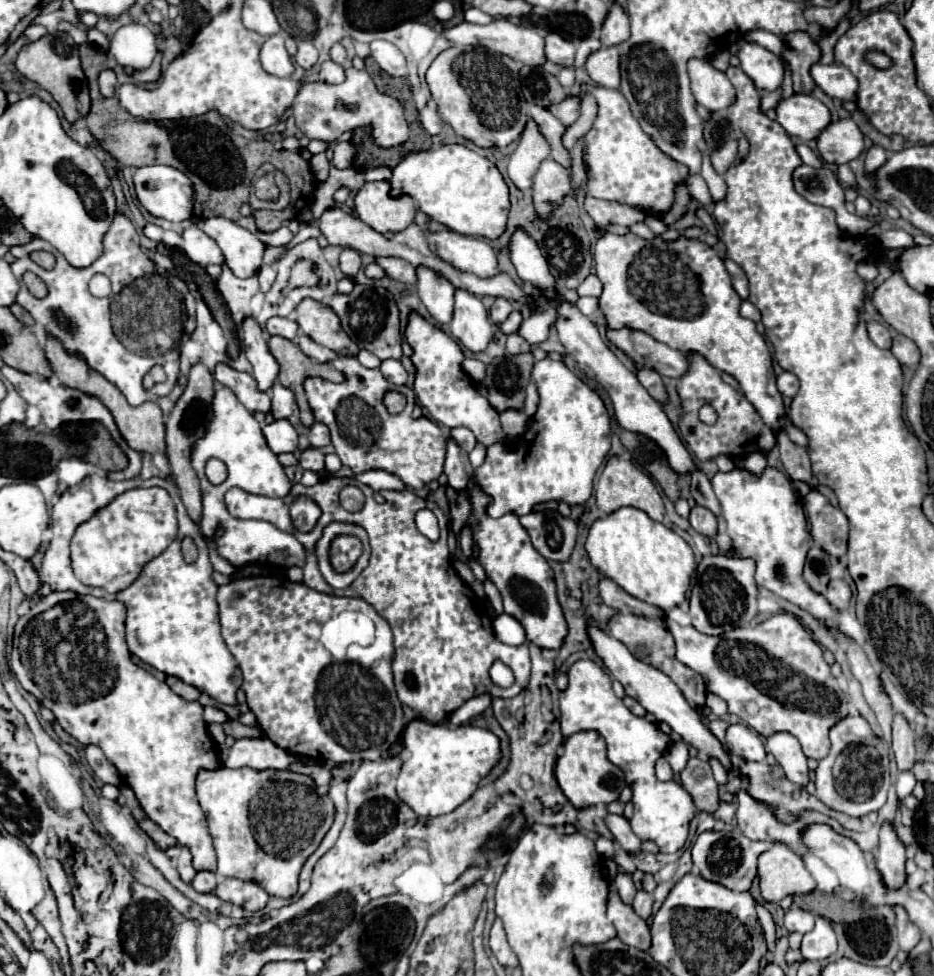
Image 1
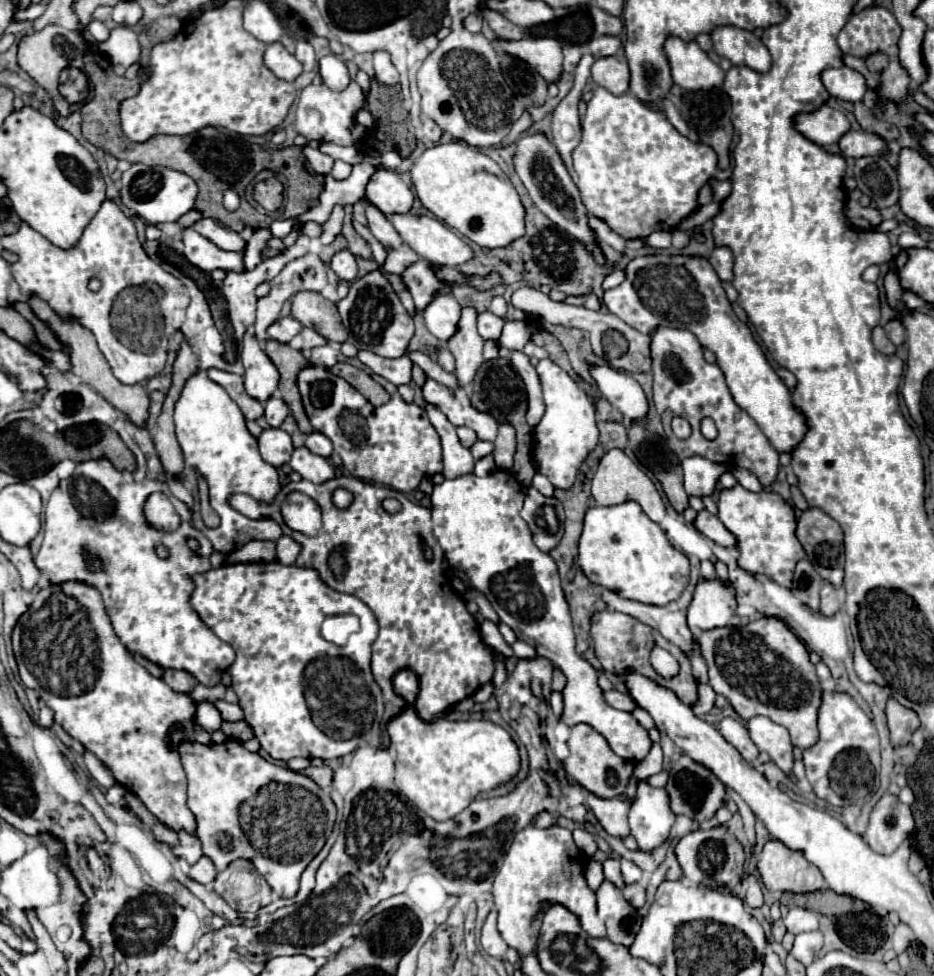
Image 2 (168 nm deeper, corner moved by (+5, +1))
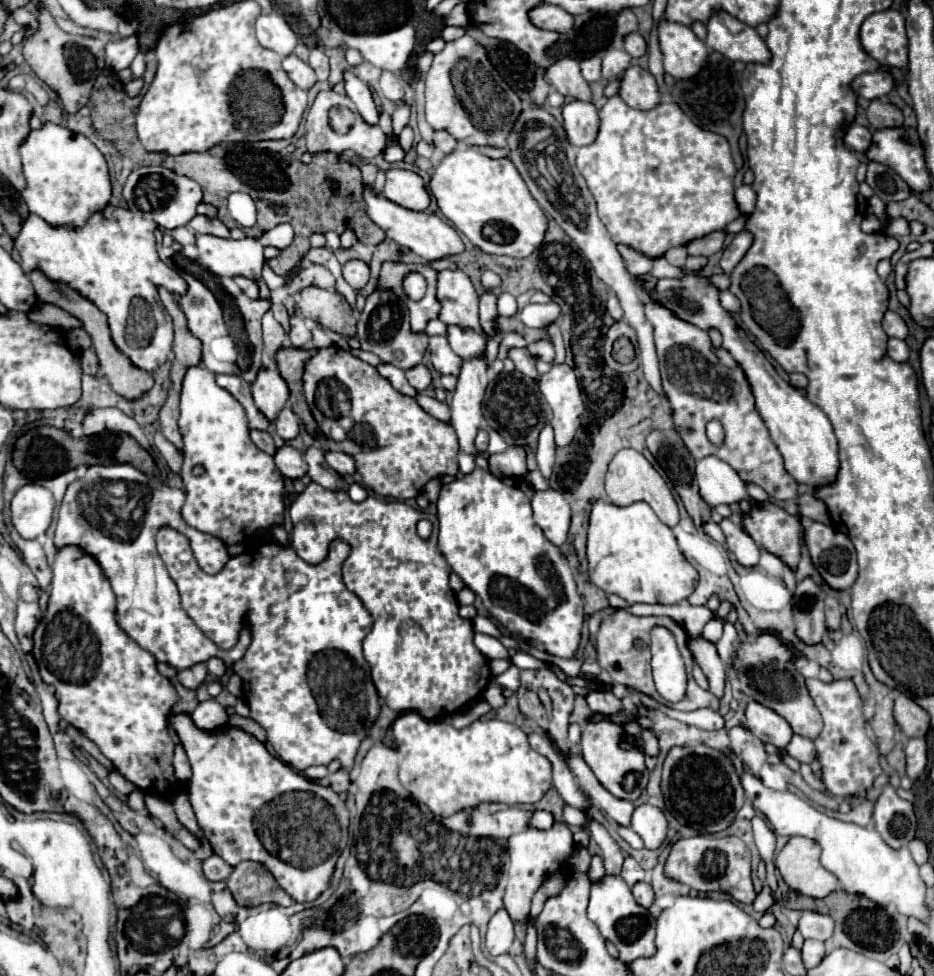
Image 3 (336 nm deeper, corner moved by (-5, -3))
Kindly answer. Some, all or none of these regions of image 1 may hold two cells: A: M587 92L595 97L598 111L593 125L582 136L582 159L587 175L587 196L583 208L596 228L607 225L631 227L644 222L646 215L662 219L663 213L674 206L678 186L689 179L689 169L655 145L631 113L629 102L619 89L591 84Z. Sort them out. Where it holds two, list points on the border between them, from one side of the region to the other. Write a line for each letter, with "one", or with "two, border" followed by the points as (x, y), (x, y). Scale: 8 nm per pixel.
A: two, border (587, 195), (637, 207), (645, 215)

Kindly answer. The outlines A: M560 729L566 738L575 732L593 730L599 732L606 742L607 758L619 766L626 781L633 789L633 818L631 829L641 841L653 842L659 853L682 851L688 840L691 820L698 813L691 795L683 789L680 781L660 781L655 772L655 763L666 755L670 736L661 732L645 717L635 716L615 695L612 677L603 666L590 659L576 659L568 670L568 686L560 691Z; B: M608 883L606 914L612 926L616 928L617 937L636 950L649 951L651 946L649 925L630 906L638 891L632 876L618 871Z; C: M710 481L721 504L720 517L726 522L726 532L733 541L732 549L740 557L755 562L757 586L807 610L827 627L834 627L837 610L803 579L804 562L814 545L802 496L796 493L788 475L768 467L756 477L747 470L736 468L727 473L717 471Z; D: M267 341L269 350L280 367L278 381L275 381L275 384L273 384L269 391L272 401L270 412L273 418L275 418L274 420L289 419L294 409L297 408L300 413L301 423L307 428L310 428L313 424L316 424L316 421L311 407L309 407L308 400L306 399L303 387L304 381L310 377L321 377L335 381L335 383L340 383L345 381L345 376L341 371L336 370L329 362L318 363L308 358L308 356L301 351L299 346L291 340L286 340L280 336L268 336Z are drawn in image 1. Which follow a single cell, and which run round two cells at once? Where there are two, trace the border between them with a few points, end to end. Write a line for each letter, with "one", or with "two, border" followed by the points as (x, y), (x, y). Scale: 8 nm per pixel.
A: one
B: two, border (612, 880), (618, 895), (629, 905)
C: one
D: two, border (278, 381), (292, 392), (297, 407)

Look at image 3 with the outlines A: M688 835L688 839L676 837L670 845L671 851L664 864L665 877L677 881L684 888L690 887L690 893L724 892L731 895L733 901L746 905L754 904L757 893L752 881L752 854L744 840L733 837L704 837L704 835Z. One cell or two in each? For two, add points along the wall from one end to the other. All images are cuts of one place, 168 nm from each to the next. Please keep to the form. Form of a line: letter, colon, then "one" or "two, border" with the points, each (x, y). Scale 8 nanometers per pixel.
A: one

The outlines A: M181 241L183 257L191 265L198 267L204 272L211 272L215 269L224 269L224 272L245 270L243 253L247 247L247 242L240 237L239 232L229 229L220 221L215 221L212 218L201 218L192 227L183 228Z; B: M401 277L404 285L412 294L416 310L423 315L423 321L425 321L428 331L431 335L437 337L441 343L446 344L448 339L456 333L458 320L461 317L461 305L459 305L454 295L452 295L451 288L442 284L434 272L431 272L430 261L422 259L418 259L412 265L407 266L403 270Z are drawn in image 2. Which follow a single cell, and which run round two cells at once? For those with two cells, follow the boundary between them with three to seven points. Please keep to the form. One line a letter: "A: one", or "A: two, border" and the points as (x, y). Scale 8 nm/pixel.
A: two, border (191, 227), (211, 240), (219, 248), (242, 254)
B: two, border (450, 292), (437, 289), (425, 307), (420, 311)

